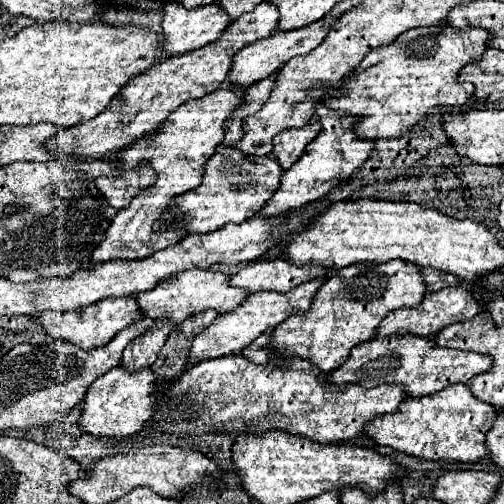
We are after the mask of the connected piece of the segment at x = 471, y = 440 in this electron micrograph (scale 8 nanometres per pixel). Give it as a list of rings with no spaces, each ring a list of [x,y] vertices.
[[[452,384],[436,394],[422,398],[404,398],[396,412],[382,414],[366,424],[364,434],[378,446],[390,446],[398,452],[424,460],[478,462],[488,456],[484,438],[496,420],[496,410],[472,396],[466,384]]]

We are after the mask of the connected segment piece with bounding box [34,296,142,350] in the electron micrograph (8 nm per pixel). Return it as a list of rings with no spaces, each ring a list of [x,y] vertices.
[[[118,296],[118,298],[104,298],[98,300],[96,304],[84,306],[84,308],[76,308],[76,310],[48,310],[48,312],[40,312],[34,316],[36,322],[56,340],[68,340],[72,344],[78,344],[80,348],[94,348],[100,344],[108,344],[122,328],[138,322],[142,318],[138,304],[134,300],[134,296]]]

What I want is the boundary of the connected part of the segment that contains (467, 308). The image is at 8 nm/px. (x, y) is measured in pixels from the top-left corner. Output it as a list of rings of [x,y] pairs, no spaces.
[[[460,286],[454,288],[442,288],[436,292],[426,292],[424,300],[416,306],[416,308],[400,308],[390,312],[390,316],[386,316],[378,328],[374,336],[390,336],[390,334],[414,334],[414,336],[434,336],[438,334],[442,328],[454,324],[454,322],[464,322],[464,320],[472,320],[478,312],[482,312],[480,304],[476,304],[472,300],[472,294],[462,290]]]

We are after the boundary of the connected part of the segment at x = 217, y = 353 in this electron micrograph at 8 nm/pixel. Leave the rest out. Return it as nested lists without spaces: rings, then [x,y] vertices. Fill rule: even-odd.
[[[328,276],[322,278],[314,278],[306,284],[300,284],[298,288],[292,288],[290,292],[256,292],[256,294],[248,294],[244,304],[240,304],[238,308],[218,316],[208,328],[204,328],[192,344],[190,350],[190,362],[200,362],[200,360],[208,360],[208,358],[220,358],[220,356],[228,356],[228,354],[238,354],[242,348],[246,348],[254,338],[258,338],[264,330],[276,328],[278,324],[282,324],[288,316],[292,314],[304,314],[310,310],[312,300],[316,296],[316,292],[320,290],[320,286],[324,284],[324,280],[328,280]]]

